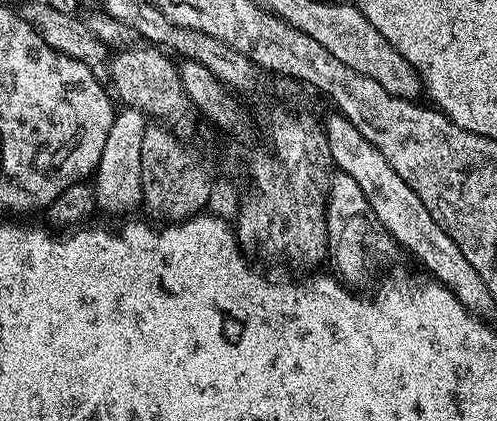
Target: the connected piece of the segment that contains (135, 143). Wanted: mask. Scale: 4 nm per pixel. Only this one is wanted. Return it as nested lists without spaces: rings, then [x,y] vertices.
[[[121,107],[112,117],[110,134],[106,134],[106,146],[102,146],[102,158],[94,173],[96,206],[101,213],[123,217],[141,207],[142,194],[142,138],[146,138],[150,120],[137,108]]]

